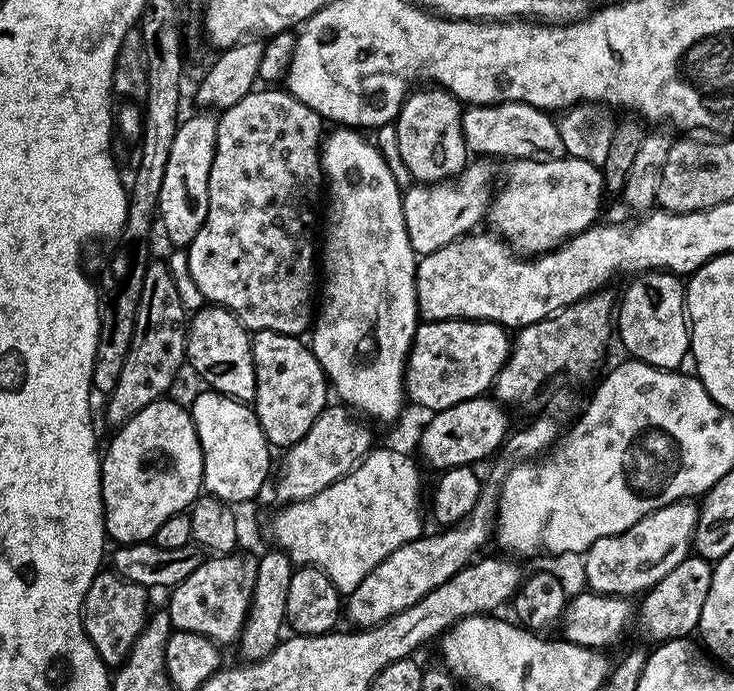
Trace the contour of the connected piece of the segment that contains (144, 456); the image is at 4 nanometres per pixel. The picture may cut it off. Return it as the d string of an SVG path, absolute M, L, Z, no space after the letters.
M161 398L150 402L150 406L138 410L138 414L134 414L134 418L130 418L125 424L119 425L115 429L115 432L116 437L109 442L108 452L106 448L100 466L100 489L102 490L102 498L104 499L104 531L107 539L109 541L116 540L112 542L115 542L117 545L143 544L151 541L155 537L158 526L162 526L162 522L166 522L166 518L181 515L185 510L191 509L197 496L201 495L204 482L204 459L202 458L202 450L198 442L198 434L192 421L191 411L185 405L183 408L182 405L175 404L172 398Z

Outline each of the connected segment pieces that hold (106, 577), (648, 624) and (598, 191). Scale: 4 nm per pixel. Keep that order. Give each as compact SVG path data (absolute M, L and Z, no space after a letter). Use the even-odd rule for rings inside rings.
M101 570L96 573L94 582L90 582L90 590L84 599L84 633L90 638L94 650L109 666L123 664L136 636L140 633L142 621L145 619L144 603L149 593L142 586L124 580L111 570Z
M689 554L682 563L674 566L674 570L670 570L670 574L666 574L666 578L662 578L643 593L641 600L644 601L638 604L638 624L640 620L640 632L646 639L663 642L688 638L697 631L702 606L710 591L713 565L713 561L705 560L699 554Z
M533 158L511 161L507 167L504 181L499 181L488 206L486 220L492 223L491 231L517 257L531 258L550 252L601 219L600 203L606 197L604 173L590 162Z

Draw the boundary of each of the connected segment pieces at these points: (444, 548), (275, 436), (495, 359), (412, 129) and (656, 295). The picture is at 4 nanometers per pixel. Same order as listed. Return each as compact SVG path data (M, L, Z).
M485 483L480 489L480 497L474 506L471 514L460 524L453 524L440 530L437 536L421 534L416 540L406 542L405 545L398 546L390 558L382 558L353 592L346 596L346 616L353 620L353 625L360 628L372 628L376 624L381 624L386 618L414 606L430 590L442 586L458 570L465 568L469 562L468 556L471 552L476 552L487 540L490 540L490 533L494 528L494 521L498 515L498 488L494 483Z
M257 332L251 337L251 342L252 365L256 368L254 411L269 445L276 447L277 444L280 450L287 450L294 442L298 442L298 438L302 438L302 434L306 434L306 430L310 430L310 426L314 426L314 418L318 418L318 414L322 414L322 410L329 407L328 378L316 361L311 347L299 336L287 336L281 332Z
M430 320L417 323L412 348L408 351L408 365L404 367L407 399L434 413L485 395L508 360L512 343L504 325L492 324L489 320Z
M420 86L404 97L404 105L394 125L399 153L413 181L425 184L448 182L468 167L470 153L462 138L461 111L461 101L439 86Z
M653 270L633 275L618 304L614 324L624 339L627 355L655 368L676 370L690 356L690 321L686 315L686 284L677 273Z

